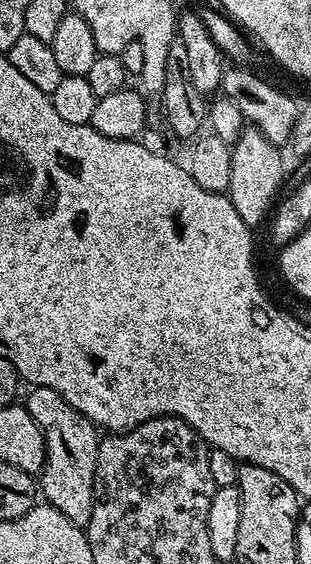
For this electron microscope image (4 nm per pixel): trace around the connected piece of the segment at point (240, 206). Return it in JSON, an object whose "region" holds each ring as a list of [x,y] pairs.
{"region":[[[249,125],[242,130],[230,152],[232,153],[232,181],[228,192],[230,200],[236,213],[240,213],[240,221],[247,223],[251,229],[258,229],[262,222],[262,226],[267,222],[279,198],[278,190],[282,187],[283,152],[266,140],[260,129]]]}

